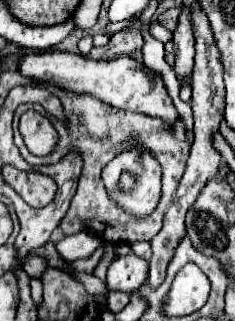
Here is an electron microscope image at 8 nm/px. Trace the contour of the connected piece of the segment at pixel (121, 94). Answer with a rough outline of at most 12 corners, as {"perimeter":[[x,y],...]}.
{"perimeter":[[52,51],[22,57],[26,77],[82,91],[118,109],[178,111],[162,79],[134,59],[88,61]]}

